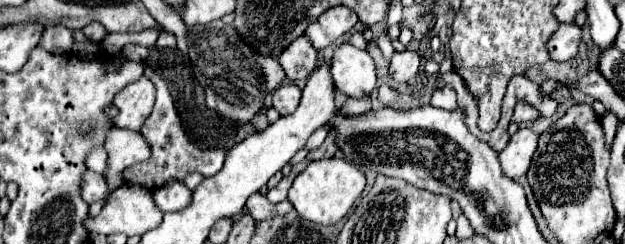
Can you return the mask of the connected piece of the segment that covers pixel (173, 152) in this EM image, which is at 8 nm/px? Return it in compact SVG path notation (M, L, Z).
M152 75L150 81L156 87L156 103L154 103L154 109L152 109L150 117L146 119L146 123L140 129L142 137L150 145L150 159L128 167L124 171L126 183L136 183L136 185L142 185L142 187L150 189L150 187L156 187L156 185L164 185L170 179L182 181L192 171L200 171L204 177L218 173L220 167L224 165L226 151L224 149L200 149L200 147L196 147L188 139L184 127L182 127L180 115L178 115L172 99L170 99L170 93L168 93L168 87L166 87L164 79L160 75Z

